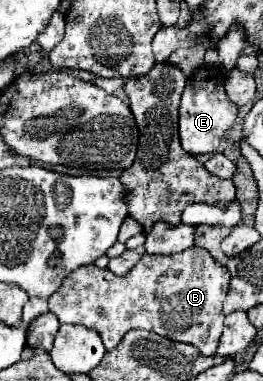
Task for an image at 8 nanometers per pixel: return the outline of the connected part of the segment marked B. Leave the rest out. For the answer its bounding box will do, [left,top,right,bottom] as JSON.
[49,246,229,356]

